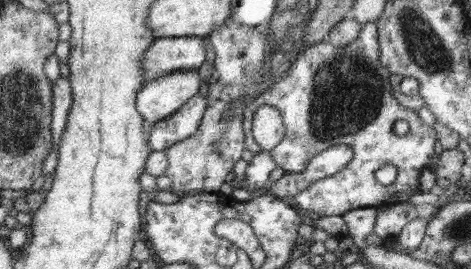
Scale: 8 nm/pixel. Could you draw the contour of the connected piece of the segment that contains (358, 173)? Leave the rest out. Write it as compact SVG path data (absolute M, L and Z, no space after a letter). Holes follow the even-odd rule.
M367 22L361 26L361 32L359 32L359 36L353 40L353 42L349 42L349 44L345 46L334 46L331 42L325 40L317 45L308 46L305 52L301 52L295 60L293 60L293 64L289 66L289 70L287 76L284 79L278 81L273 86L269 86L269 89L265 90L265 92L259 94L256 98L253 98L253 101L249 102L245 108L243 108L243 118L244 118L244 133L245 133L245 149L252 151L254 154L262 151L261 146L255 141L252 135L252 121L253 115L255 115L255 111L257 108L262 105L271 105L271 107L275 107L275 109L279 109L281 113L281 117L283 117L283 125L285 125L285 137L279 144L275 145L275 147L270 151L271 157L273 157L273 161L277 163L281 169L284 169L285 172L289 173L301 173L305 171L305 168L308 167L309 163L312 163L314 160L324 160L326 161L327 155L333 146L339 146L342 144L351 146L353 150L353 157L339 173L336 175L330 176L328 175L326 178L321 179L319 181L315 181L315 183L311 183L307 189L303 192L299 192L294 195L292 198L292 202L298 209L305 209L305 211L315 211L315 213L319 213L320 216L339 216L347 213L349 210L355 208L364 208L364 207L375 207L375 208L383 208L386 206L391 206L392 204L400 204L401 202L409 201L409 197L419 189L419 175L421 175L421 171L423 171L423 167L425 167L425 163L431 163L431 155L433 155L433 143L435 143L435 130L432 126L429 126L421 117L420 114L417 113L417 109L407 109L402 105L399 105L397 98L393 95L392 89L393 85L391 85L389 77L392 73L387 69L387 66L383 65L383 62L380 60L379 54L379 33L377 33L377 24L375 22ZM397 121L407 121L409 124L409 132L403 136L399 136L393 132L393 125L397 123ZM391 164L397 168L397 177L391 182L389 185L383 185L380 183L379 179L376 177L376 172L380 171L381 168L385 167L385 165Z

